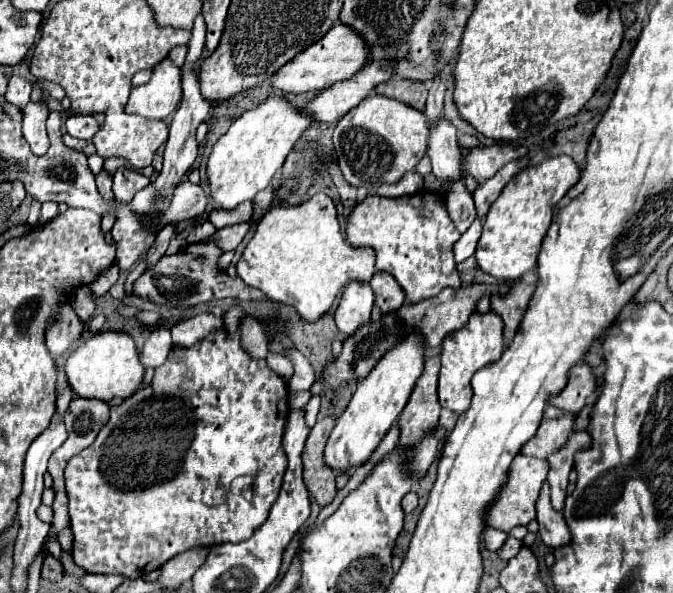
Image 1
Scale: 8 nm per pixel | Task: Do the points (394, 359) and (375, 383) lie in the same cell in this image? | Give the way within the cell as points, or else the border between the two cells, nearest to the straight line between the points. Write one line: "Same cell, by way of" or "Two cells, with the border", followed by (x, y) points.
Same cell, by way of (375, 376)

